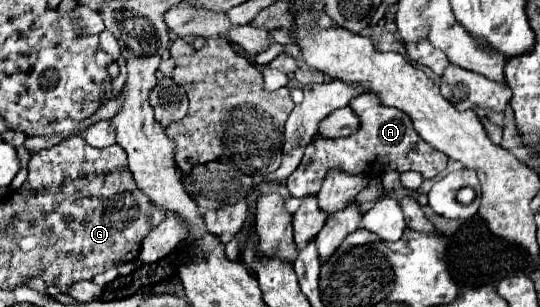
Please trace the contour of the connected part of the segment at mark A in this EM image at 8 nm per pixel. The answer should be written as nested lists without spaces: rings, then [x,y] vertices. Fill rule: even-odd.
[[[362,93],[350,101],[350,107],[356,111],[360,119],[360,129],[352,137],[346,139],[314,139],[312,145],[306,149],[302,163],[298,169],[288,177],[288,191],[294,197],[306,197],[320,191],[324,173],[328,169],[340,167],[354,173],[370,173],[370,165],[380,165],[382,169],[396,169],[396,171],[418,171],[424,179],[436,177],[440,171],[446,169],[448,157],[418,137],[412,129],[412,121],[406,113],[382,105],[376,93]]]

